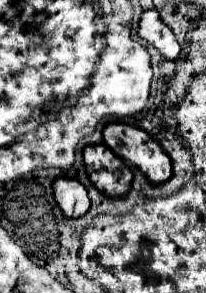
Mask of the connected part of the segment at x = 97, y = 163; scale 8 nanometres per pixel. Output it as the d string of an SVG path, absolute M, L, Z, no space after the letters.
M87 145L83 149L83 159L87 175L99 191L103 191L107 197L119 197L127 193L133 179L131 167L107 145Z

